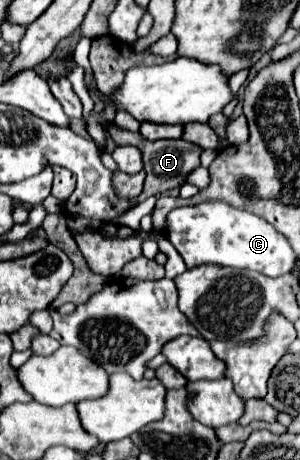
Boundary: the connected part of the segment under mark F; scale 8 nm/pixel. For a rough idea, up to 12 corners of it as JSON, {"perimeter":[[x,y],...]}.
{"perimeter":[[107,124],[115,144],[141,150],[145,186],[137,200],[185,184],[203,148],[185,140],[143,140]]}

